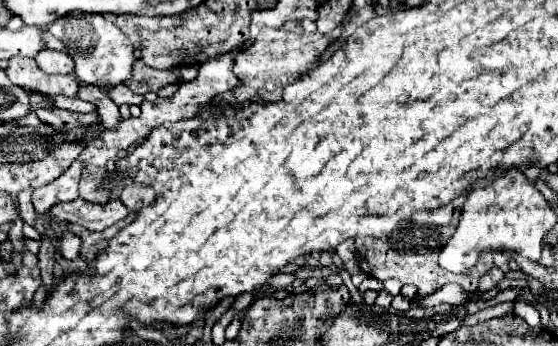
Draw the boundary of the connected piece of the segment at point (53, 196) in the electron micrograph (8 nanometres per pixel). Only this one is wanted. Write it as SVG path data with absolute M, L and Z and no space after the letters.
M74 161L58 179L46 183L44 187L34 189L32 205L38 215L48 215L54 205L64 201L74 201L78 197L78 181L82 167L84 167L82 161Z

